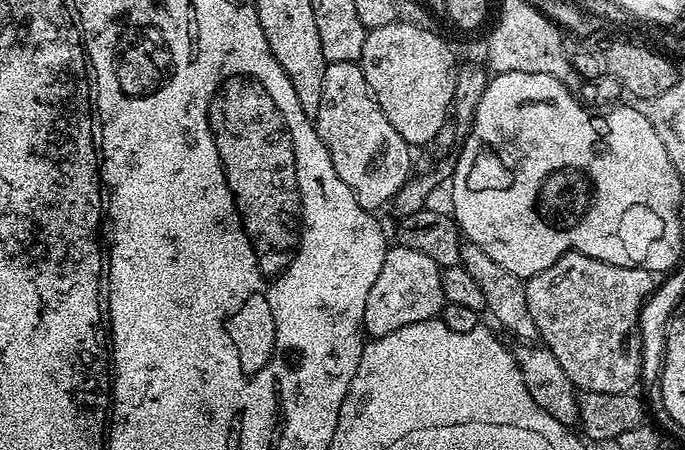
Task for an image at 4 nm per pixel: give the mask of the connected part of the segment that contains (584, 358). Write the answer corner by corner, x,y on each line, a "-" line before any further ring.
567,252
557,258
552,266
546,266
546,270
542,270
538,274
527,277
524,280
524,289
526,290
526,306
530,318
534,318
534,326
536,327
536,335
539,343
550,350
550,354
554,354
554,358
558,358
558,366
562,366
562,370
566,370
566,378
570,378
573,388
581,393
586,392
605,392
613,396
619,392
630,392
637,387
638,381
642,376
642,341
638,331
640,326
640,311
649,303
650,297
654,291
653,273
647,272
644,268
631,268
630,266
618,266
610,262
602,262
598,258
590,258
581,252

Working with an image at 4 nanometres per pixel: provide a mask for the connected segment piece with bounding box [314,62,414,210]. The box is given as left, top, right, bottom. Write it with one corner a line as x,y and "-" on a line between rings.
334,62
328,64
328,69
322,82
322,106
318,106
318,114
314,118
316,132
322,138
326,150
330,154
330,162
334,162
334,170
338,170
338,178
350,186
350,190
358,198
358,202
369,210
377,210
387,205
406,183
409,176
413,175
412,152
413,149
390,126
390,118
382,114
382,106
372,97
370,86
366,82
366,74
359,63

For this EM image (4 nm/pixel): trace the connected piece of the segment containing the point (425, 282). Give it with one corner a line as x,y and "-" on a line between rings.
389,247
382,262
382,271
374,281
374,286
370,286
370,294
366,294
365,333
372,338
385,336
394,334
394,330
402,330
402,326
414,326
414,322
426,322
439,317
446,303
444,280
440,275
442,269
434,262
434,258
418,254
418,250

